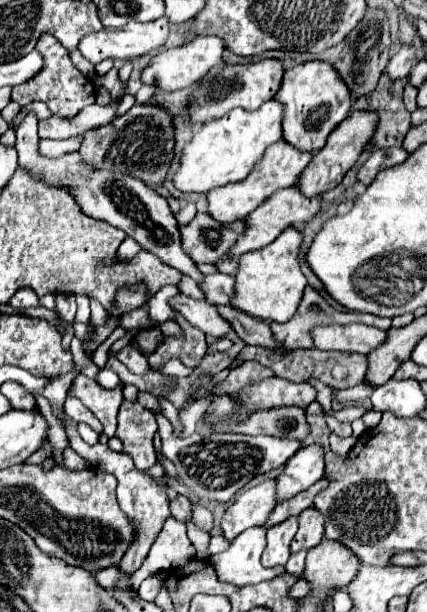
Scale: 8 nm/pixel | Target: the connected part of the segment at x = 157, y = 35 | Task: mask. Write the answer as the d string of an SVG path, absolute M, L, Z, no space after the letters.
M162 16L162 18L158 18L154 22L148 22L148 24L128 22L122 28L104 28L100 32L86 34L78 42L78 50L92 64L98 64L98 62L102 62L106 58L112 58L112 60L116 60L116 58L120 58L120 60L134 60L134 58L140 58L140 56L160 48L166 42L166 38L168 38L168 20Z

